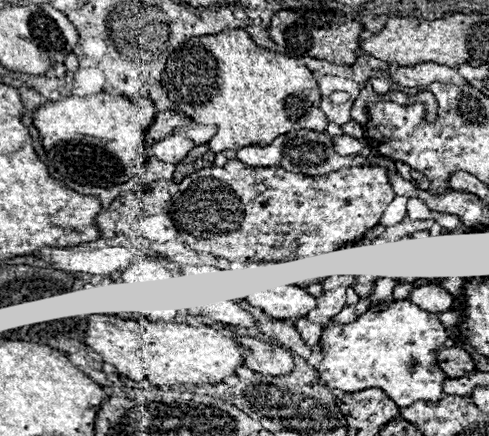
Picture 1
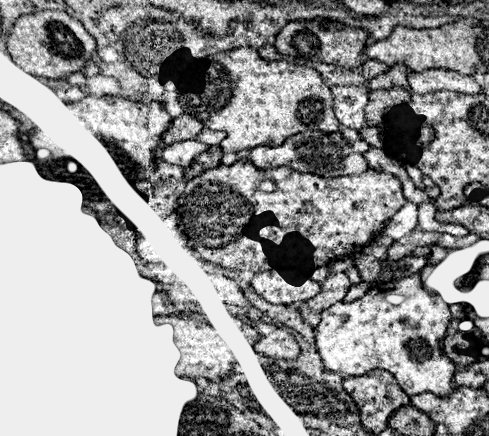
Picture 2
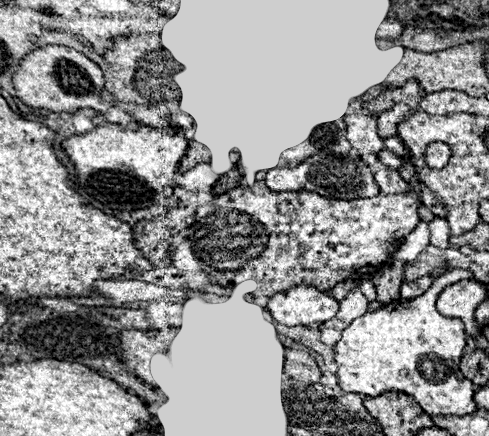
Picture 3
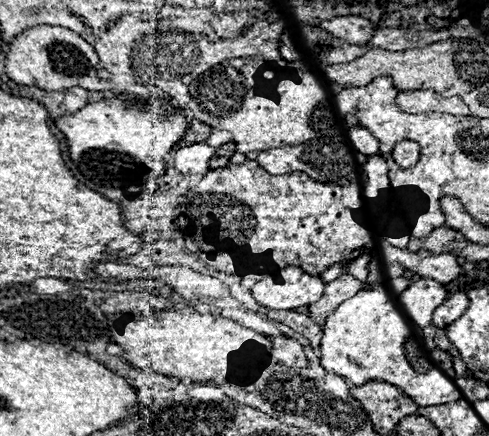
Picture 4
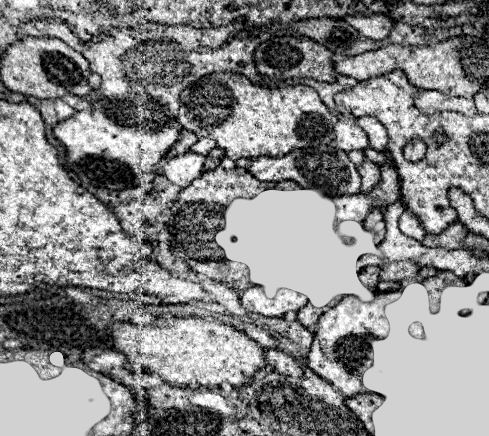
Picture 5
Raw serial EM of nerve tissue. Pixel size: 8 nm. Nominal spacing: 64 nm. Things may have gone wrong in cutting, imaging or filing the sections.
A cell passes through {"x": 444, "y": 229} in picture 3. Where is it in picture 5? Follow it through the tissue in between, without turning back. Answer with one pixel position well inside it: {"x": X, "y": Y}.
{"x": 410, "y": 225}

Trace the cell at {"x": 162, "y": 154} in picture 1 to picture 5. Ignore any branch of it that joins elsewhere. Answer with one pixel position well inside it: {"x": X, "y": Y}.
{"x": 181, "y": 171}

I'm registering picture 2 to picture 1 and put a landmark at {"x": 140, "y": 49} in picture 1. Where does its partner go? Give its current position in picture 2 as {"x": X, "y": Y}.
{"x": 152, "y": 61}

